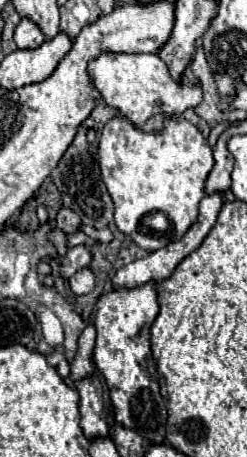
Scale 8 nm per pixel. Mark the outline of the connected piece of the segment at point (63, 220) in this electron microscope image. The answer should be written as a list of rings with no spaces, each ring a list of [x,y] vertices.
[[[62,207],[56,215],[56,225],[64,231],[64,233],[76,233],[78,231],[78,225],[80,225],[80,217],[72,211],[72,209],[66,209]]]

